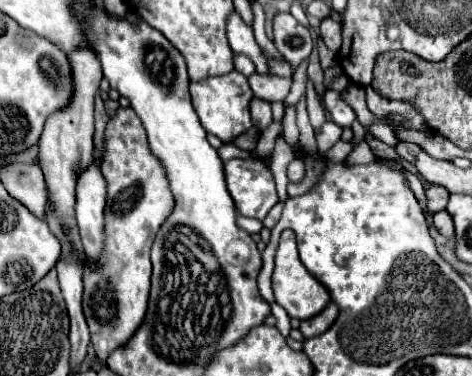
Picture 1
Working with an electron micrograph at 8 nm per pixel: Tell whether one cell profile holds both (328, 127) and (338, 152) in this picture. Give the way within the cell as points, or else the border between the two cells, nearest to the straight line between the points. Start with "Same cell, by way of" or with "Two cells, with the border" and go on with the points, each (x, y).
Two cells, with the border (324, 155), (340, 139)

